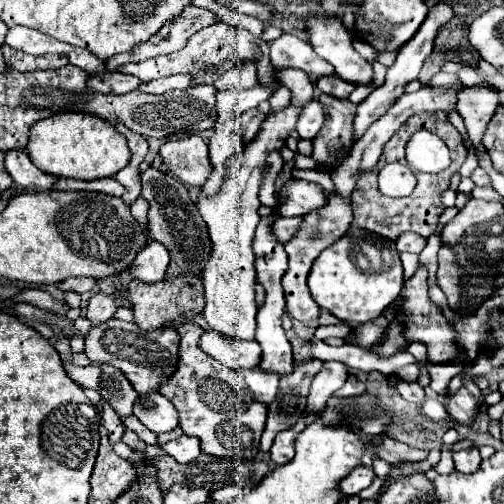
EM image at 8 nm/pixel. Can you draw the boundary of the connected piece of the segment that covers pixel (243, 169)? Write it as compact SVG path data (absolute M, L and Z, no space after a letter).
M289 104L283 110L269 112L261 124L259 134L247 142L239 156L231 156L227 160L227 174L223 178L221 188L213 196L199 196L197 208L203 216L209 238L211 238L211 256L201 270L203 286L205 286L205 310L203 316L211 330L219 332L227 340L255 340L255 254L253 254L253 238L255 228L261 222L259 216L259 188L267 176L269 164L267 158L271 152L281 152L289 134L295 130L295 124L301 116L301 106Z

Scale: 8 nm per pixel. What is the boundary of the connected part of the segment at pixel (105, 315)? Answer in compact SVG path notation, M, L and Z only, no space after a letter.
M95 292L89 300L89 308L87 308L87 318L91 320L91 324L99 324L103 320L109 320L113 318L115 314L115 300L111 294L105 294L105 292Z

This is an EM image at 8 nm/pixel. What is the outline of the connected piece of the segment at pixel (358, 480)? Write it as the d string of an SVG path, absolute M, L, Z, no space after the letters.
M357 466L347 478L343 478L343 484L339 484L339 488L345 494L359 494L363 488L369 488L373 484L373 478L375 478L373 468Z

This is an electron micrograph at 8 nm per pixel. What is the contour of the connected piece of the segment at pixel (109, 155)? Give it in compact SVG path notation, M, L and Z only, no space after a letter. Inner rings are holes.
M63 112L39 120L35 126L31 126L27 154L33 164L47 174L77 180L115 176L129 162L127 140L121 136L121 132L117 132L107 120L87 112Z

